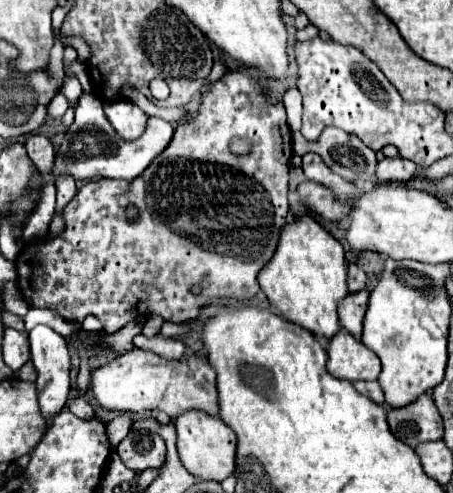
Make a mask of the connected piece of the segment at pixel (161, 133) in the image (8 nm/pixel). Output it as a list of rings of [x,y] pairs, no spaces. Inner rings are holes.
[[[82,93],[78,99],[78,105],[76,105],[76,119],[74,119],[72,127],[66,131],[66,137],[56,153],[54,175],[70,173],[74,179],[86,179],[86,181],[100,179],[100,177],[132,181],[168,147],[172,135],[174,135],[174,127],[170,123],[166,123],[160,117],[150,117],[146,131],[140,139],[124,141],[116,135],[114,127],[106,119],[106,115],[102,111],[102,101],[98,97],[94,97],[92,93]],[[92,127],[108,127],[108,135],[102,131],[100,133],[92,131]]]

